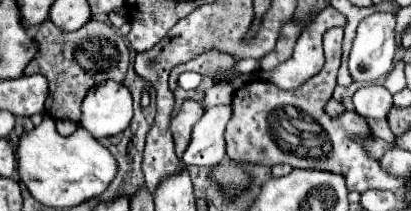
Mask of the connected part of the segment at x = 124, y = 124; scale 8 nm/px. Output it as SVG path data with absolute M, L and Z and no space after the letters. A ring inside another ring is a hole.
M105 81L89 89L83 101L81 125L95 137L109 137L125 131L133 117L131 93L123 83Z

